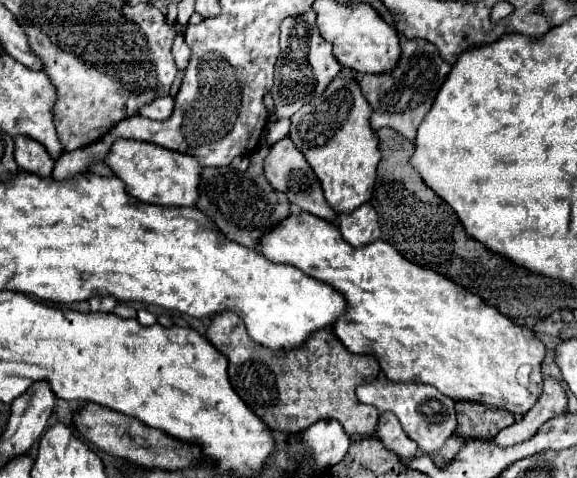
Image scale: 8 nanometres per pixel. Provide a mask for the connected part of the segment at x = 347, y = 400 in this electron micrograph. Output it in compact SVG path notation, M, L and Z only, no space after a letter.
M231 311L219 313L211 319L211 327L207 329L207 339L211 345L229 359L229 381L235 393L245 401L245 405L259 417L269 429L283 433L297 433L307 429L319 419L335 419L343 425L347 435L373 435L379 419L379 411L373 405L359 403L355 389L363 383L373 383L379 379L381 367L373 355L355 355L345 349L345 345L335 337L333 329L321 329L311 335L305 347L293 351L271 351L263 345L257 345L239 319Z

